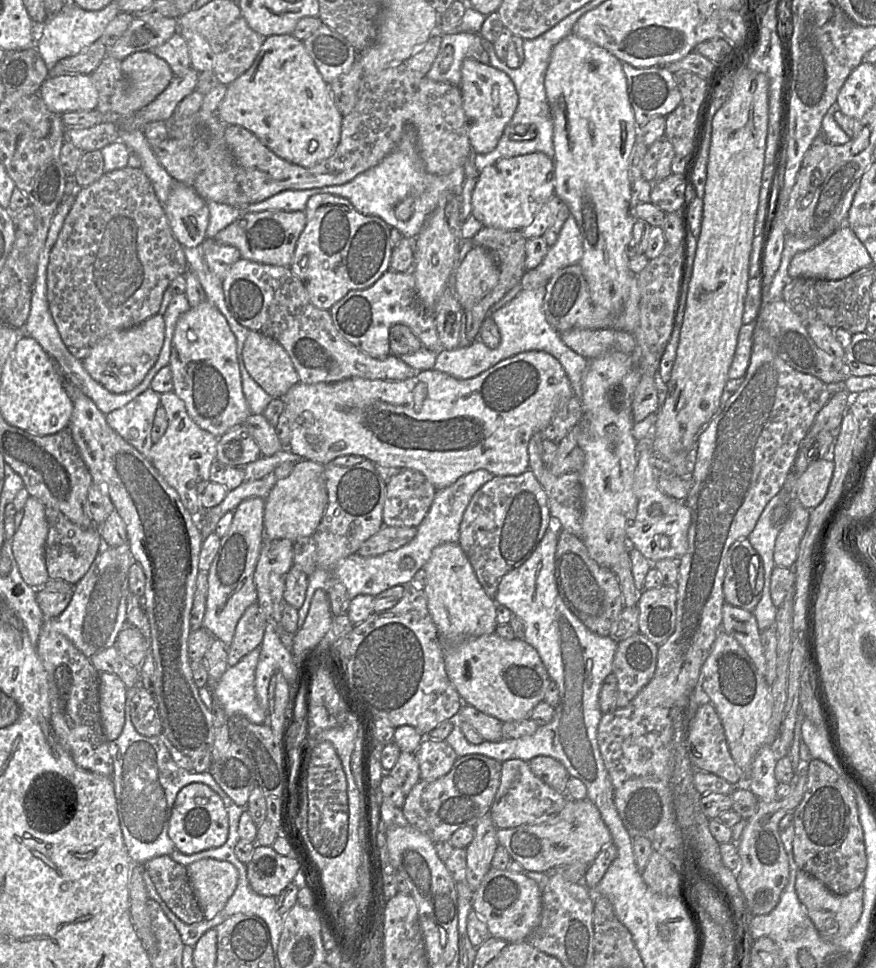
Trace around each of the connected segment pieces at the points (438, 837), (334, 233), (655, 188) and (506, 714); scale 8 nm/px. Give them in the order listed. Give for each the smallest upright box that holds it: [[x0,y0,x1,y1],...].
[[402,754,502,842],[290,194,391,310],[651,173,684,213],[443,632,550,722]]

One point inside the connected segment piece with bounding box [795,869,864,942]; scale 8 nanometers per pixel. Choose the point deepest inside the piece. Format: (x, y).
(834, 915)

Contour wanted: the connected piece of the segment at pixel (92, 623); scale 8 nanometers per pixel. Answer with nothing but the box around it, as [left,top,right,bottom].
[52,543,136,658]

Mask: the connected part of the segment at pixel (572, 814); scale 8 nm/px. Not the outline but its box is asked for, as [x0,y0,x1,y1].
[497,798,612,872]

